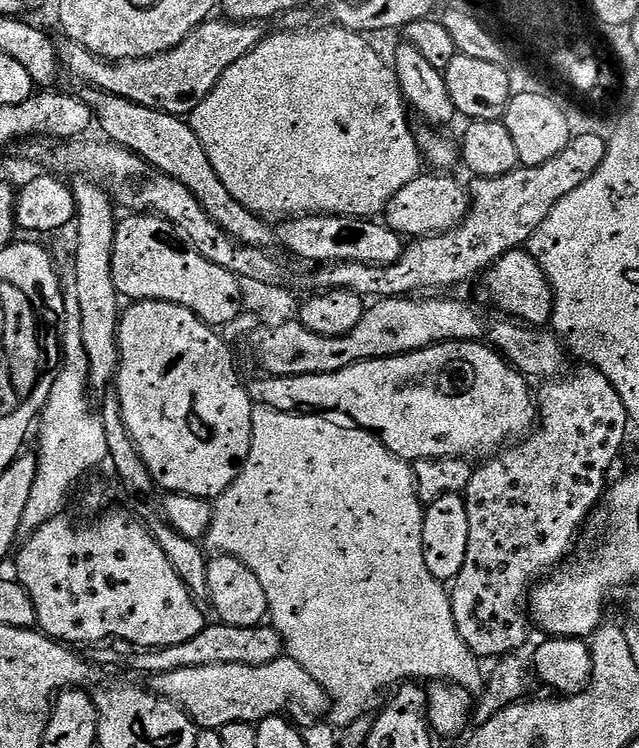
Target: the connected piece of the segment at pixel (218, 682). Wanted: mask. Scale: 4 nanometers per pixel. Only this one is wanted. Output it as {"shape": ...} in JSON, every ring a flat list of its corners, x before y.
{"shape":[[287,658,266,666,215,664,174,670,151,677,150,688,155,695,183,708,200,730,218,730,226,726,226,722,259,722,268,716,287,713,287,708,297,708,312,716,308,718,320,718,326,712,324,688,318,686,318,682,314,682,298,662]]}

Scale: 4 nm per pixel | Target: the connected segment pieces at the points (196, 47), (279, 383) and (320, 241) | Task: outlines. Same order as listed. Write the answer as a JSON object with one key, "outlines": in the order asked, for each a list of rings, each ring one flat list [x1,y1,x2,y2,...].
{"outlines":[[[226,18,216,19,205,20,177,48,172,48,169,52,163,52,157,56,147,56,142,60,103,60,100,56,83,48,81,44,75,44,73,40,67,38,59,41,58,51,67,71,69,68,81,80,81,85,97,88,99,92,109,92,118,98,126,98,138,106,146,106,159,112,168,112,172,116,188,118,200,105,200,101,208,97,210,90,214,90,218,78,222,78,222,74,226,74,226,70,230,70,230,66,234,66,238,58,246,58,246,54,254,51,266,35,265,29,260,29,263,27,256,22,231,22]],[[453,340,446,344,431,344,428,348,423,348,417,352,407,352,401,356,388,356,385,360,363,360,354,366,346,366,342,370,334,370,330,374,302,374,301,376,269,376,261,375,261,380,256,380,253,384,247,385,248,396,253,405,279,412,303,413,307,410,312,414,336,414,341,412,344,416,349,416,351,423,355,427,362,428,366,432,379,438,386,447,396,456,402,457,409,462,415,462,422,458,446,458,447,456,459,456,461,458,487,457,497,450,503,449,509,442,517,438,523,438,533,431,538,420,538,409,534,399,533,389,528,389,529,381,517,368,512,367,495,348,484,342,473,342,471,340]],[[305,214,277,223,274,231,281,245,284,243,294,255,301,256,304,260,313,260,313,265,316,266,345,264,346,262,381,266,393,264,398,262,398,258,406,247,402,237,397,232,389,230,387,223,362,216]]]}

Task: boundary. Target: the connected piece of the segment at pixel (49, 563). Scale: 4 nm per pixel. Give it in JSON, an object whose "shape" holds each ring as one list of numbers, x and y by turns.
{"shape":[[111,512,93,524,71,524,67,515,61,514,19,545,14,556,14,576,30,594,30,602,34,602,39,631,69,646,125,640,143,648,165,648,194,638,206,623,200,609,203,607,192,597,182,578,178,578,170,558,162,554,162,546,158,546,147,527,124,512]]}

